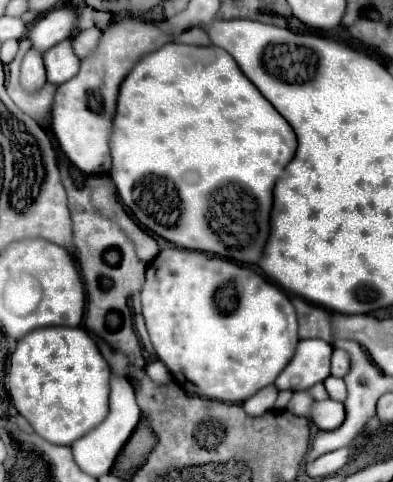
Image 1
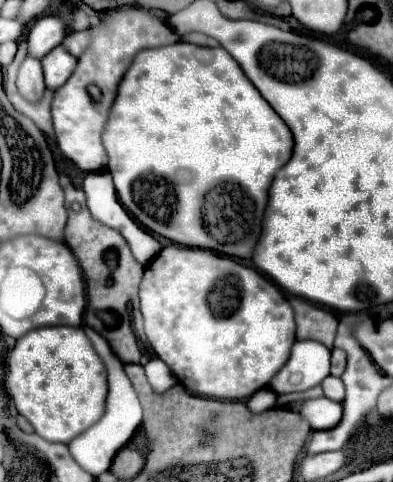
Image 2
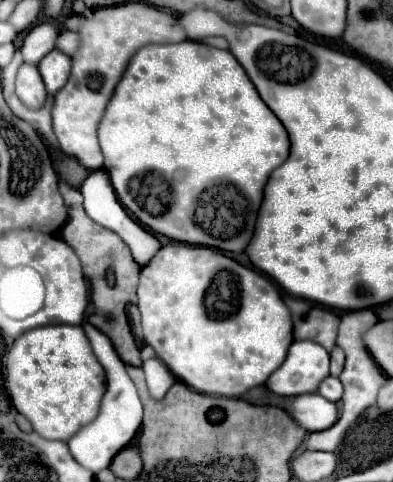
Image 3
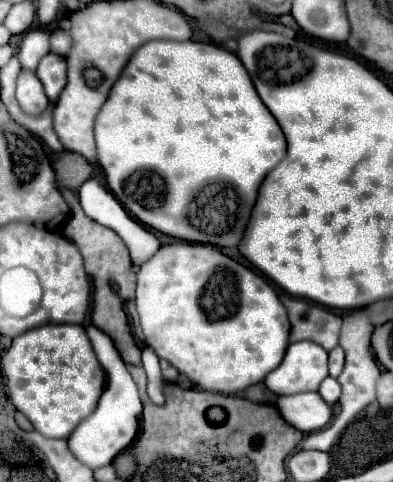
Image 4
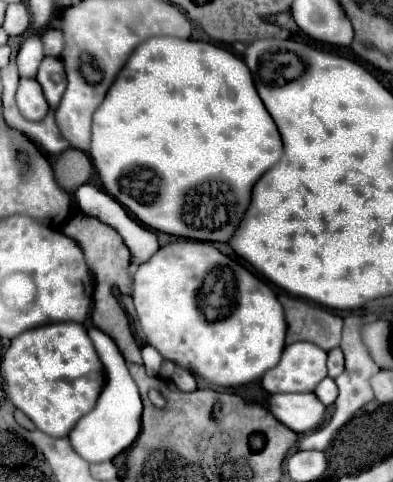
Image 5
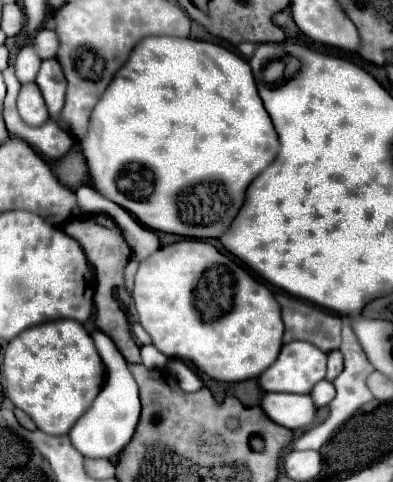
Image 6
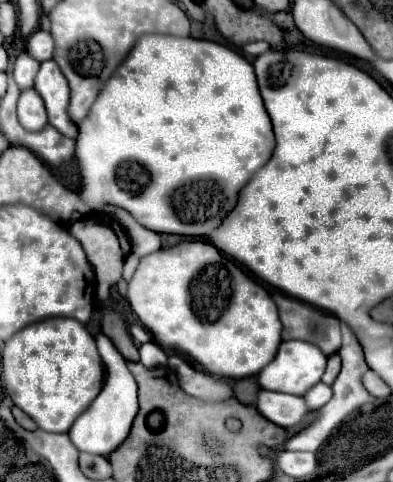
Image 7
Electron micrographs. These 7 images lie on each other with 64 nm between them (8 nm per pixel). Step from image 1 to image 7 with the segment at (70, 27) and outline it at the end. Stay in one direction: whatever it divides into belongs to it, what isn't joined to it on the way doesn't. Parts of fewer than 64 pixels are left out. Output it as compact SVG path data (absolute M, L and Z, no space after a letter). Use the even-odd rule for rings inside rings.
M28 52L18 54L18 58L14 62L14 80L20 86L20 90L32 88L38 68L40 68L40 62L36 62Z

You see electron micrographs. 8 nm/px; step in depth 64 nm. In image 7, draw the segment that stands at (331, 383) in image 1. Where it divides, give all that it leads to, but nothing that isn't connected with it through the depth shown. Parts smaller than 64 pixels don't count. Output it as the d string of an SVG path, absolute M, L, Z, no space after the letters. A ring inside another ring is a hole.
M318 382L316 386L312 386L308 392L306 392L306 404L310 410L318 410L322 408L330 398L332 398L332 388L324 382Z

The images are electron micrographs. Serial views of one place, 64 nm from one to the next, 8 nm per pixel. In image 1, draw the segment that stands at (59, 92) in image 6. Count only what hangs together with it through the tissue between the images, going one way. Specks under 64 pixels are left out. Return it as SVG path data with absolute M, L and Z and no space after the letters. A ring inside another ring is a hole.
M62 40L60 44L52 46L48 52L44 52L44 66L48 74L48 82L60 86L76 76L80 70L80 58L76 58L72 40Z

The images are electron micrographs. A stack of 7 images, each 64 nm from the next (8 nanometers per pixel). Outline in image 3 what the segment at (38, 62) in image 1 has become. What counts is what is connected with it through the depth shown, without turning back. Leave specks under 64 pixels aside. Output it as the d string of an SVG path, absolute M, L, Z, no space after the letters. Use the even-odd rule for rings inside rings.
M22 64L16 76L16 94L28 108L40 108L46 100L46 88L40 80L40 70L36 64Z

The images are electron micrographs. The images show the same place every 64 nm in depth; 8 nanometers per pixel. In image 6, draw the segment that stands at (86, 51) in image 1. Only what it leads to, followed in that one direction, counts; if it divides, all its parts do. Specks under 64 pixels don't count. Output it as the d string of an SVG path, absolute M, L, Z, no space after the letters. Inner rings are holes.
M42 28L36 36L34 36L34 44L36 44L36 50L40 54L42 60L46 58L56 58L56 52L58 52L58 34L54 30L46 30Z

